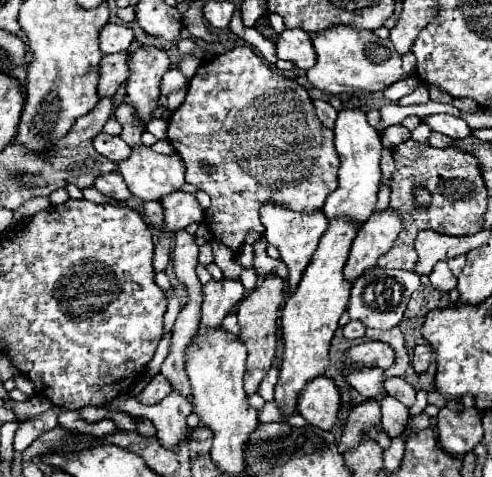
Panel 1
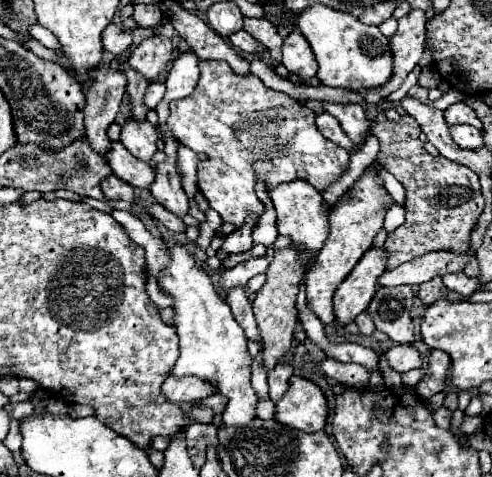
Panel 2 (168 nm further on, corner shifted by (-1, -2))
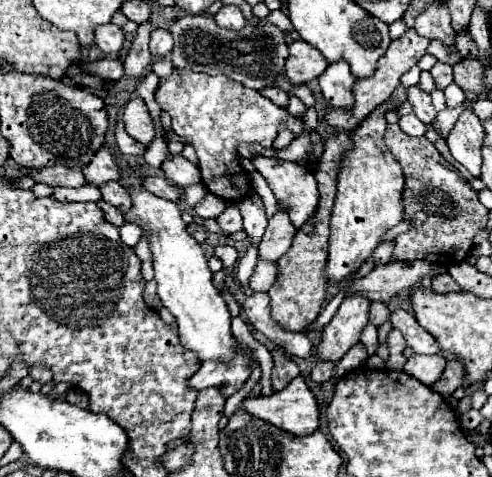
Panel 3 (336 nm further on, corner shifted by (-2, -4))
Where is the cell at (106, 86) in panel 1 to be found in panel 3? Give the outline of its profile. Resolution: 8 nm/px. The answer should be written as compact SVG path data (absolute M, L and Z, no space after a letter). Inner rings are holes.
M106 144L94 154L92 162L88 166L84 166L82 172L84 172L86 180L90 184L94 184L94 186L102 186L102 184L106 184L110 180L120 180L118 160L114 158L112 148L106 146Z

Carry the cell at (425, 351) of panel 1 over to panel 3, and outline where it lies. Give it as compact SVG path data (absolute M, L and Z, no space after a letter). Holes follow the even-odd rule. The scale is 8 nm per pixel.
M448 360L444 374L438 378L438 382L434 382L432 390L436 390L438 394L442 394L444 398L448 398L456 388L462 386L462 382L464 382L462 362L460 360Z

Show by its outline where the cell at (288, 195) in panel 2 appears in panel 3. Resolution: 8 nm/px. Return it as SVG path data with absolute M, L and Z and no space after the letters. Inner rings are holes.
M264 156L252 158L252 164L266 178L266 182L272 188L278 204L286 206L292 226L296 226L296 228L304 226L308 222L308 218L312 218L312 214L316 212L316 206L318 206L318 186L316 186L314 174L300 164L294 164L294 162L276 164L272 158L264 158Z

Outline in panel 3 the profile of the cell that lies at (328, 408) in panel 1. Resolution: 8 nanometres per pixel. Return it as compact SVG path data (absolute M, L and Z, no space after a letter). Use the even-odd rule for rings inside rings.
M296 376L288 384L288 388L284 388L280 392L274 392L270 398L264 398L264 396L250 396L250 398L246 398L240 408L244 408L248 414L252 414L256 418L262 418L262 420L278 426L280 430L286 430L286 432L296 434L296 436L308 436L320 424L318 402L316 402L314 394L310 392L310 388L306 386L306 382L304 382L302 376Z

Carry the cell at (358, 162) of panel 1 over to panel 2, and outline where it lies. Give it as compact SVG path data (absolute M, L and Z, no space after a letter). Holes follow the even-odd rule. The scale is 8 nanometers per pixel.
M323 102L325 112L335 116L341 122L341 128L347 136L359 146L369 132L369 120L365 118L365 110L361 104L337 104L337 102Z

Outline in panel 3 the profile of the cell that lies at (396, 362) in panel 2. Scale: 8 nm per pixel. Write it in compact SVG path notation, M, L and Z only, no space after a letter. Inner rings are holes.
M414 354L406 360L404 364L404 372L406 374L412 374L412 378L416 378L418 382L430 386L432 382L436 382L442 372L444 372L444 364L446 364L446 358L442 354L436 354L436 356L420 356L420 354Z

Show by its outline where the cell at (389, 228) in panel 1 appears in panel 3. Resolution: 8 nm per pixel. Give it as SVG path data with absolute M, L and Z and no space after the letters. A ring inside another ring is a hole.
M346 294L338 312L322 332L316 356L338 362L358 340L362 328L368 324L370 302L362 294Z

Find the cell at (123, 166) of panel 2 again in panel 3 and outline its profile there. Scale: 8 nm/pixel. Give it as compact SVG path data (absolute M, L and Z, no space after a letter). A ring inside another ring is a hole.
M144 176L142 186L148 188L154 196L160 196L164 200L178 202L180 198L180 190L174 184L170 184L166 178L160 178L160 176Z

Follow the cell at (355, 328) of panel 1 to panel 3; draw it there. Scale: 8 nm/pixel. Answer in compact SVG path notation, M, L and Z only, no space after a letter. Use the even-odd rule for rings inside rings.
M372 302L370 304L370 324L382 326L388 320L388 316L390 316L390 310L388 310L386 304L382 304L382 302Z

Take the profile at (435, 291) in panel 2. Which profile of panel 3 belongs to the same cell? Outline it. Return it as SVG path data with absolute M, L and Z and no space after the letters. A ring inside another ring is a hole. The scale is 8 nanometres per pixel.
M440 274L440 276L432 278L432 292L436 292L436 294L460 292L460 286L456 286L456 282L452 280L450 274Z

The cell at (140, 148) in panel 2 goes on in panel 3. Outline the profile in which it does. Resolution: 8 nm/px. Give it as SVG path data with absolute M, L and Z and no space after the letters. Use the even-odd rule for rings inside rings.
M134 98L126 104L124 108L124 116L122 116L124 124L126 124L126 132L140 144L150 146L150 142L154 140L154 120L144 104L142 98Z

